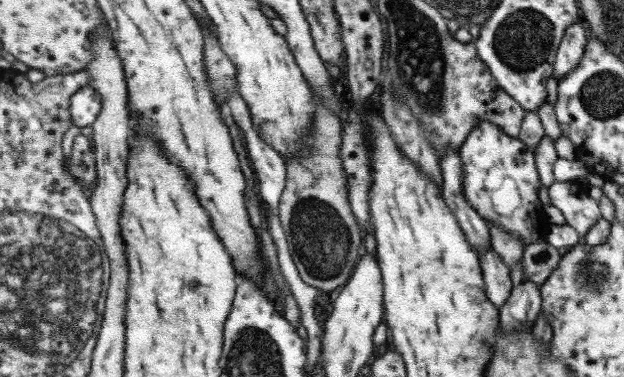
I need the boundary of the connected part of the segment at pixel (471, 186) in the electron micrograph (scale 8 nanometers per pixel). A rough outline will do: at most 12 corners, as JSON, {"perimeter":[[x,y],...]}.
{"perimeter":[[489,120],[460,149],[468,201],[547,243],[532,147]]}

